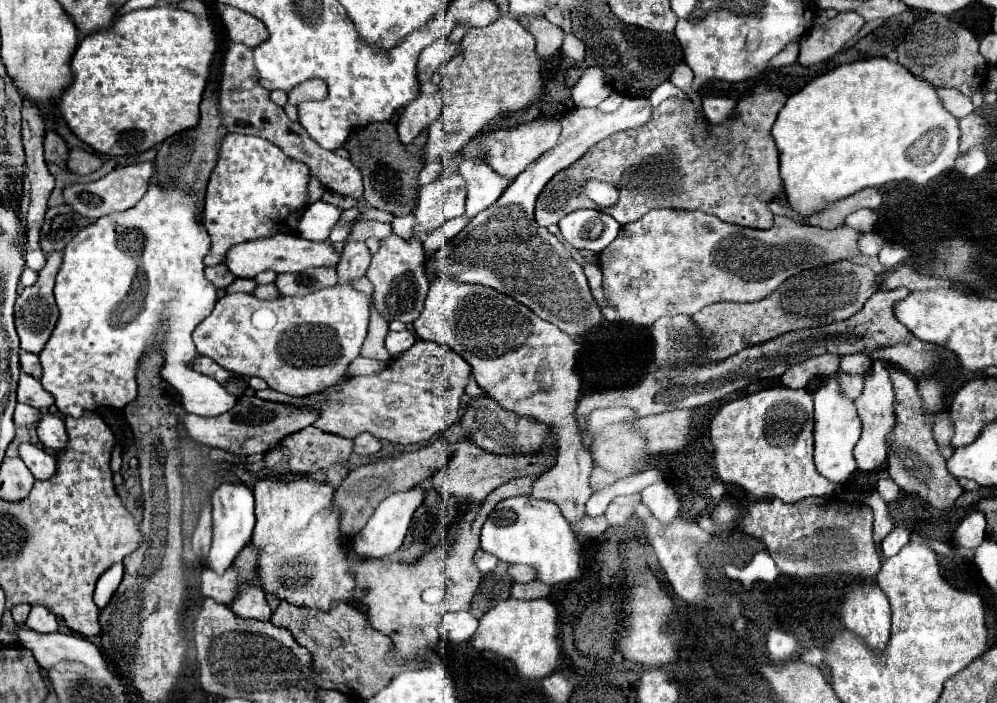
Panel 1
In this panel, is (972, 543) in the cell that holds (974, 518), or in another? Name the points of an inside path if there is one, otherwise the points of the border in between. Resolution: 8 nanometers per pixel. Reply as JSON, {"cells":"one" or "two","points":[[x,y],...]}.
{"cells":"one","points":[[972,531]]}

